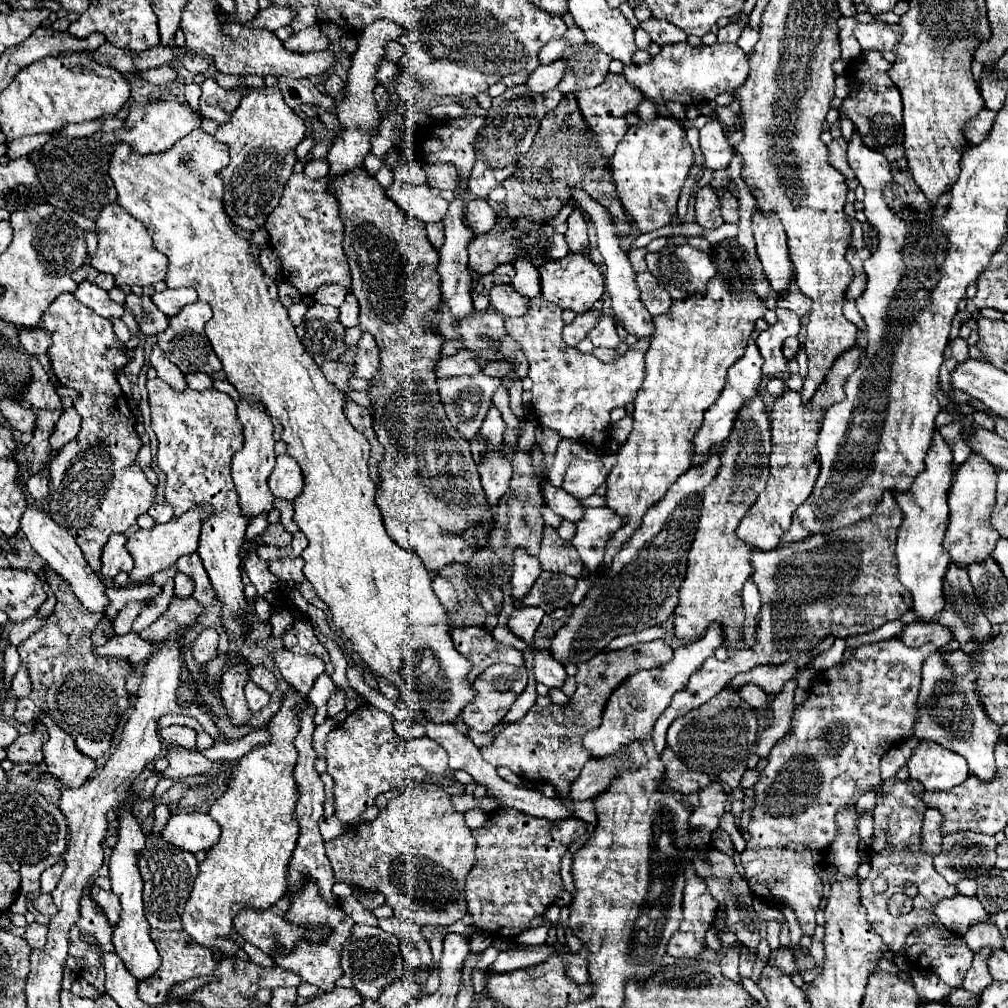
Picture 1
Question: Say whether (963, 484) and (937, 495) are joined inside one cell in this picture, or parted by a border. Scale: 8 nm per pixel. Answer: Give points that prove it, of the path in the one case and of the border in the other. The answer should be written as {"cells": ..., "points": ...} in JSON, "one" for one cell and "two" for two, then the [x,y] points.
{"cells":"two","points":[[951,561],[949,551],[943,546],[943,540],[950,520],[948,493],[951,489],[952,479],[954,479],[955,472]]}

